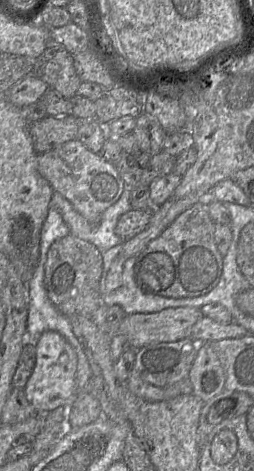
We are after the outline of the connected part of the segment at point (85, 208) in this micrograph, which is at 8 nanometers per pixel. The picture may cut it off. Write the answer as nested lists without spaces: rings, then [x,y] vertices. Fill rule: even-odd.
[[[107,137],[100,154],[90,151],[79,140],[74,139],[39,154],[37,168],[54,192],[64,196],[89,223],[98,224],[103,212],[117,202],[125,189],[125,183],[115,167],[121,153],[122,148],[115,137]]]

